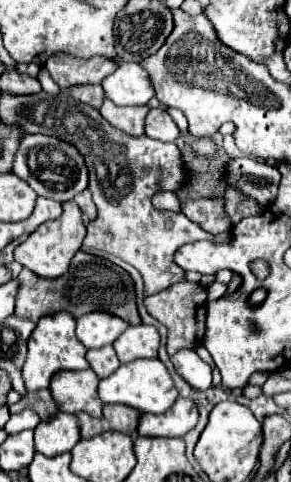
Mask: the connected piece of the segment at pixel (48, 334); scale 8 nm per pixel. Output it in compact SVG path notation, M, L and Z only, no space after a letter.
M53 314L53 316L41 318L37 322L37 328L33 330L33 334L29 338L29 352L27 352L27 360L23 366L23 382L25 382L27 392L47 388L49 378L55 372L89 368L89 362L85 360L87 348L75 336L75 326L77 326L77 322L71 314Z

